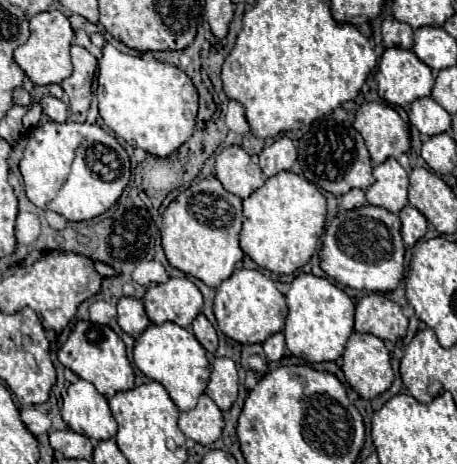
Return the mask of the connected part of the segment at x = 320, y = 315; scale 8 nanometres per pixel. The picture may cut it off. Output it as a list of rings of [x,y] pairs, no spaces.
[[[298,274],[294,278],[294,282],[290,284],[290,290],[286,294],[286,304],[288,304],[288,316],[286,316],[286,328],[284,334],[278,332],[274,336],[270,336],[262,346],[264,346],[264,354],[268,360],[280,360],[284,356],[284,350],[288,346],[288,350],[306,360],[306,362],[330,362],[330,360],[338,360],[344,352],[344,344],[350,338],[350,334],[354,332],[354,302],[332,282],[328,282],[326,278],[318,278],[314,274]]]

